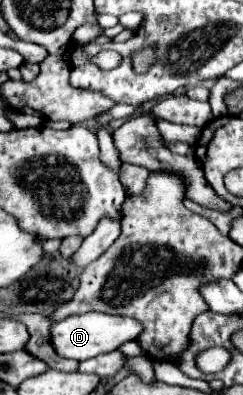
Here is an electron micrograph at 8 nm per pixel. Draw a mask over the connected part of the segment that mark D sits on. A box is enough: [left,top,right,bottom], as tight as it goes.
[52,313,142,361]

